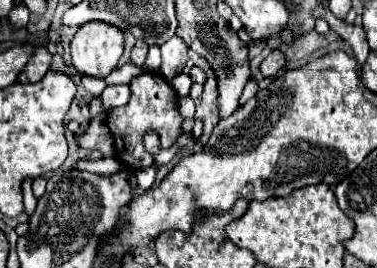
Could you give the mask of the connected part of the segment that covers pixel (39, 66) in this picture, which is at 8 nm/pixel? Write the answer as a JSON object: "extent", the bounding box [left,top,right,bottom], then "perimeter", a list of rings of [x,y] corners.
{"extent":[19,47,51,83],"perimeter":[[[37,47],[33,57],[29,59],[25,71],[19,73],[19,83],[37,83],[43,79],[43,75],[51,69],[51,53],[47,51],[47,47]]]}

